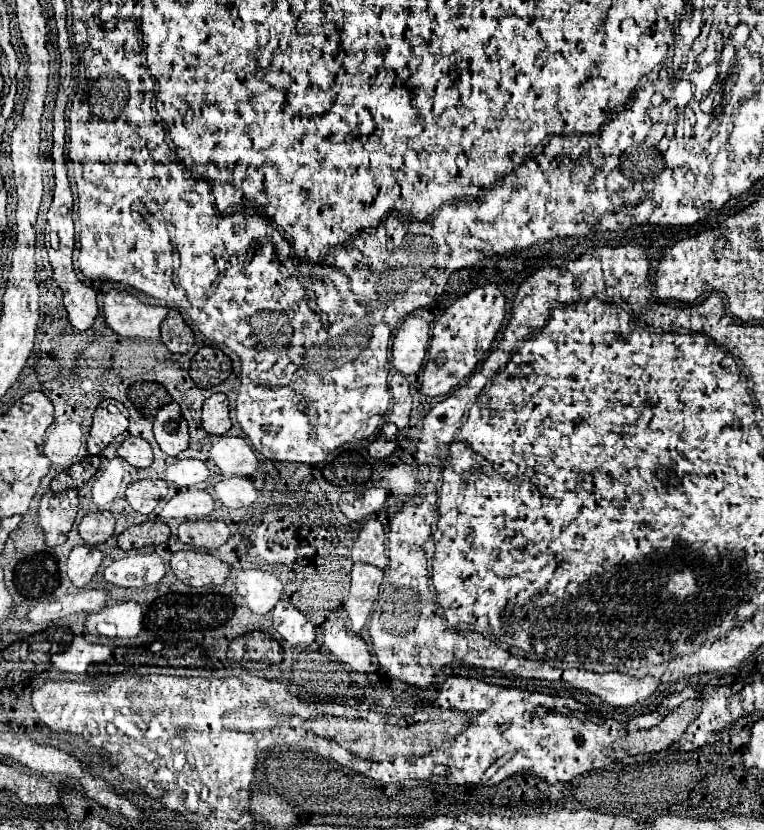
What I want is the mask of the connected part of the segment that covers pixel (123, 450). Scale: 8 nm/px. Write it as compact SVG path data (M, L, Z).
M126 437L118 447L118 455L128 461L132 467L150 467L152 465L152 447L142 437Z

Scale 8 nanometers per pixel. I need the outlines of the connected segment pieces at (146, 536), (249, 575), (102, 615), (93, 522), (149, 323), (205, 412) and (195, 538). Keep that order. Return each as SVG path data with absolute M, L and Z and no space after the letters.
M146 521L134 527L128 527L118 535L118 547L124 551L140 549L146 545L160 545L168 541L170 527L162 521Z
M244 569L244 571L230 571L232 579L236 583L236 591L244 597L246 605L252 613L264 615L272 611L272 605L282 597L282 583L276 575L264 573L260 569Z
M126 601L88 615L86 631L96 635L96 627L100 623L112 623L116 627L116 637L136 637L142 629L142 621L144 621L142 607L134 601Z
M110 511L88 513L78 525L78 533L88 545L104 543L114 533L114 515Z
M110 289L102 305L108 327L128 339L158 339L160 323L164 321L166 307L150 307L134 295Z
M216 393L208 397L202 405L202 427L210 435L224 435L230 429L230 417L228 417L228 397L224 393Z
M186 521L178 529L178 539L182 543L204 549L218 549L228 537L228 525L222 521Z

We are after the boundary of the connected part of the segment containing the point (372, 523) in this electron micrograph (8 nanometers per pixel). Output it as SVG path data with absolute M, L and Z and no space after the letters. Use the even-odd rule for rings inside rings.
M368 519L352 545L352 561L370 563L378 569L384 569L388 563L384 553L384 539L382 523L378 519Z

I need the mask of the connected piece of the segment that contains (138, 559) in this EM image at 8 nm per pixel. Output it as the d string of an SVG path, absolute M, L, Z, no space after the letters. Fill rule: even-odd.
M132 553L124 559L110 563L102 575L108 583L118 585L119 588L142 589L144 585L158 583L164 577L164 571L164 561L156 553Z

